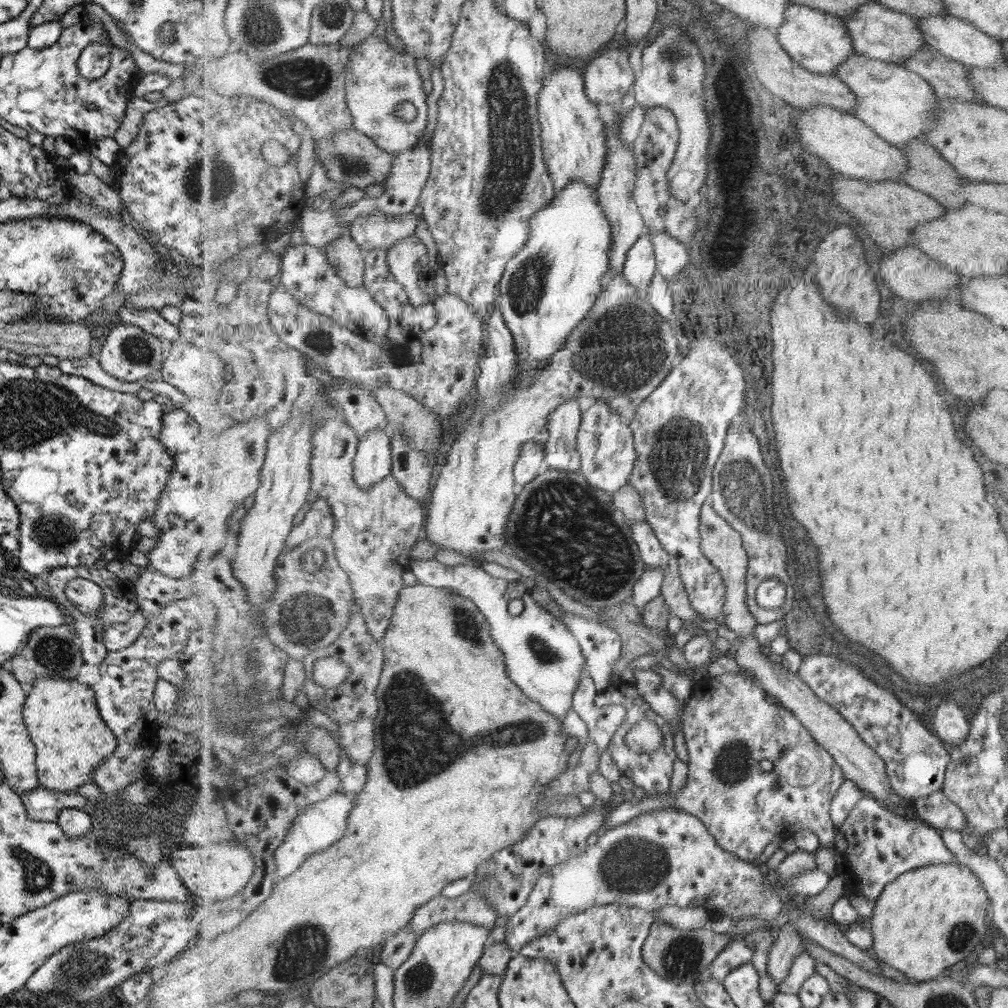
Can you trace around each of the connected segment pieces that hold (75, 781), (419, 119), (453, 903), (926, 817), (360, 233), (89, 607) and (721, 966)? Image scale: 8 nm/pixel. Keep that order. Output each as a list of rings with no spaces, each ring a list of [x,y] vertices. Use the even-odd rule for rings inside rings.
[[[75,679],[35,680],[24,700],[21,715],[36,752],[39,787],[49,792],[67,793],[89,783],[96,766],[117,748],[117,740],[93,704],[93,690]]]
[[[369,36],[359,45],[353,46],[353,54],[347,62],[347,76],[343,82],[343,92],[347,108],[353,114],[353,127],[372,138],[377,146],[392,154],[418,146],[427,128],[427,94],[423,90],[423,78],[417,68],[417,60],[405,50],[395,52],[385,38]],[[401,102],[411,102],[416,107],[417,116],[409,122],[395,116],[395,106]]]
[[[489,859],[487,862],[481,864],[481,866],[477,869],[477,872],[475,872],[476,874],[472,877],[472,884],[468,891],[456,898],[447,898],[439,895],[427,904],[424,904],[423,907],[417,910],[416,915],[412,918],[412,922],[408,924],[408,930],[416,932],[416,935],[421,937],[428,928],[436,926],[441,922],[451,921],[472,921],[475,924],[484,926],[485,928],[495,928],[499,912],[492,905],[490,898],[487,895],[483,895],[482,884],[484,884],[484,880],[486,880],[486,878],[490,878],[490,876],[496,872],[497,867],[497,859]]]
[[[943,790],[916,799],[913,804],[920,819],[938,831],[951,828],[965,834],[969,830],[969,820],[960,805],[955,804]]]
[[[377,212],[359,217],[352,226],[351,237],[366,253],[375,249],[388,250],[413,236],[417,224],[419,220],[412,213],[394,216]]]
[[[74,578],[65,585],[65,605],[74,614],[94,611],[102,607],[101,589],[90,580]]]
[[[735,938],[714,959],[711,964],[712,978],[723,982],[734,970],[751,963],[754,950],[749,948],[741,938]]]

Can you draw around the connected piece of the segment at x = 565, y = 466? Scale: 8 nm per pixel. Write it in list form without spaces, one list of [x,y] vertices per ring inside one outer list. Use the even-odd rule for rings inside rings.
[[[576,397],[558,406],[550,415],[548,437],[542,447],[537,475],[549,469],[579,471],[582,458],[578,449],[578,432],[582,423],[581,406]]]

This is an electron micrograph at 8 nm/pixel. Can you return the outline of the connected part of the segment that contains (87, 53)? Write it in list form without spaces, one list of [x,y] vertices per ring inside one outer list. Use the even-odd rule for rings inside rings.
[[[92,42],[80,50],[76,60],[78,73],[86,79],[102,77],[110,63],[110,46],[107,43]]]

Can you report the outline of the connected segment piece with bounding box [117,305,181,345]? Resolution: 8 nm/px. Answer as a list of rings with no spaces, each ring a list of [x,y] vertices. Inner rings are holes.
[[[129,305],[121,306],[118,310],[122,324],[129,324],[154,335],[164,345],[175,343],[181,339],[179,327],[168,323],[153,309],[141,309]]]

